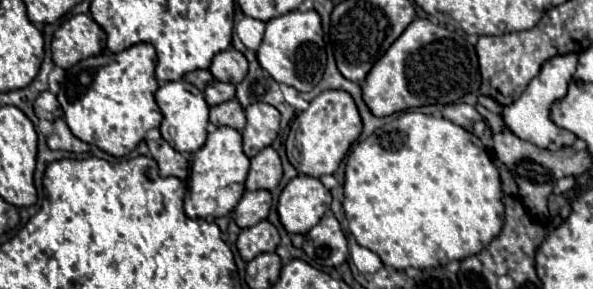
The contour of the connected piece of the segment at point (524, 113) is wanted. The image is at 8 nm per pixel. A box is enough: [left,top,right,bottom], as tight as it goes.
[503,53,577,151]

